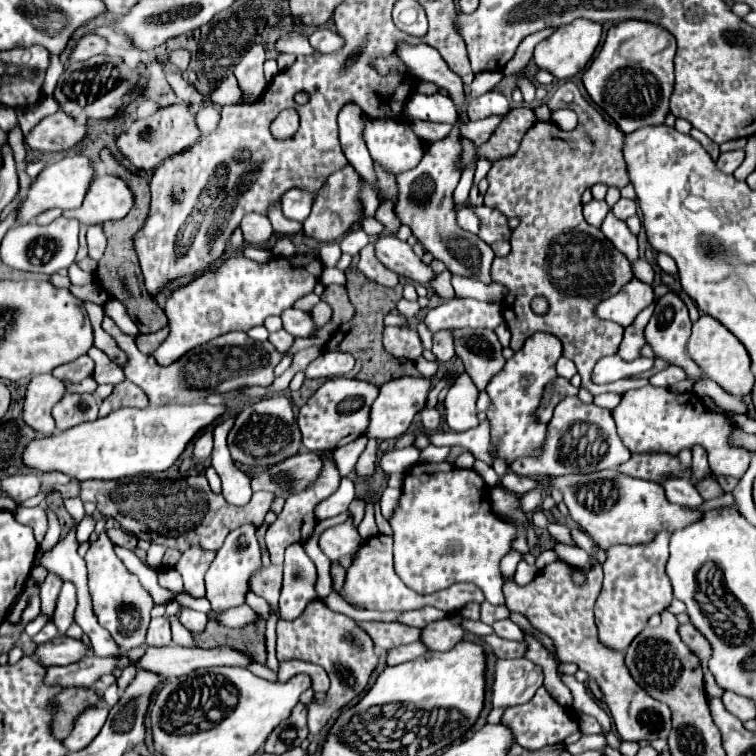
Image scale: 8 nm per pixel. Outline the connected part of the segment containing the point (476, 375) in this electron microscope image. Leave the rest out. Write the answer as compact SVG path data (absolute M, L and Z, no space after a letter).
M455 328L453 338L457 358L461 358L479 392L483 392L487 382L505 366L497 334L483 328Z

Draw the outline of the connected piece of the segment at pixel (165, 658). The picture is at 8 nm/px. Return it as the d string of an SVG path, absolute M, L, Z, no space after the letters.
M163 646L163 648L147 648L145 656L137 662L143 670L153 670L155 674L169 678L169 676L183 676L197 668L209 666L249 666L255 660L235 648L221 646L213 650L203 650L197 646L183 648L183 646Z

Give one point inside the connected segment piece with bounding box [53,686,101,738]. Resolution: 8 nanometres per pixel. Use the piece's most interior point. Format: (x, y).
(72, 701)

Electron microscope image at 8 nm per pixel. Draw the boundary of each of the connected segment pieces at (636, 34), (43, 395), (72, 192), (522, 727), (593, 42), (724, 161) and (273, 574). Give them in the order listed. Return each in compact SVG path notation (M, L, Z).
M623 20L609 28L607 38L591 66L583 74L583 86L615 124L631 134L639 126L657 126L669 114L669 98L675 88L673 74L675 38L661 26L641 20Z
M39 374L31 378L27 386L23 420L43 436L55 434L55 420L51 416L51 408L65 394L65 384L53 374Z
M73 154L65 156L61 162L49 164L33 182L31 190L19 204L19 220L21 222L31 222L37 214L49 210L49 208L63 208L63 210L73 210L83 204L83 198L95 178L95 168L87 156Z
M539 688L537 694L527 702L527 704L521 704L521 706L513 706L513 708L507 708L505 716L503 716L503 724L507 724L515 736L517 736L517 744L523 746L523 748L529 748L529 750L539 750L543 746L551 746L551 744L561 744L569 734L577 732L579 726L577 726L577 720L573 718L571 710L559 706L545 688Z
M577 18L575 22L559 26L549 38L545 38L535 46L535 54L533 54L535 62L539 68L551 72L557 80L569 80L587 66L595 48L601 42L601 34L603 34L603 26L599 22Z
M731 150L731 152L725 152L719 156L717 168L723 170L725 174L733 174L741 166L743 160L745 160L745 150Z
M261 566L257 570L255 576L251 576L251 586L249 590L255 592L257 596L265 598L269 604L277 606L279 600L279 590L281 590L281 574L283 574L283 566Z

